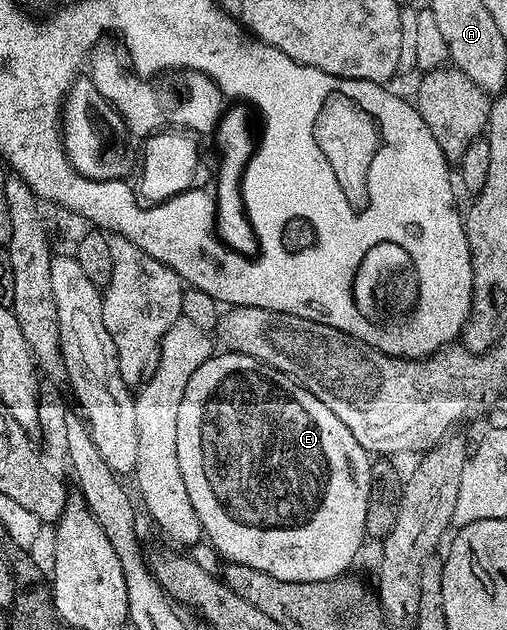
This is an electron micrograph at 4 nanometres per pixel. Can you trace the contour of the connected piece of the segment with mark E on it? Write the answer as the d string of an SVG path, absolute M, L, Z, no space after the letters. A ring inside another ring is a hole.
M222 351L209 357L199 370L187 382L187 390L183 390L183 403L179 406L179 427L175 429L175 450L179 450L179 471L183 473L183 483L187 485L187 498L191 498L191 506L195 506L195 514L199 514L201 531L226 561L243 566L251 566L255 570L263 570L263 574L271 574L271 578L283 578L283 582L333 582L340 572L349 568L349 563L357 556L361 543L366 543L365 523L367 522L367 506L369 491L373 477L373 464L370 453L365 451L359 442L355 442L355 434L315 398L304 386L298 384L292 376L283 374L263 362L242 352Z

